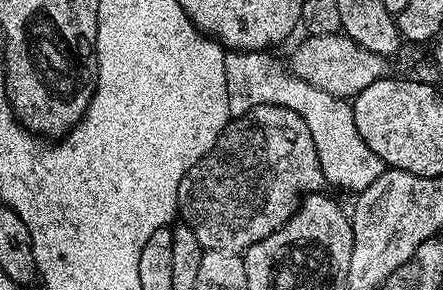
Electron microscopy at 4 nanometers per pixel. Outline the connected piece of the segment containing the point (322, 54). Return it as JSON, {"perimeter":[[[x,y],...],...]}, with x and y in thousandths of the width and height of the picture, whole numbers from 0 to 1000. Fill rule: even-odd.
{"perimeter":[[[777,117],[749,124],[693,121],[691,141],[655,193],[652,245],[691,286],[700,286],[740,324],[774,338],[810,331],[840,283],[874,259],[874,210],[840,172],[817,166],[801,138]]]}

